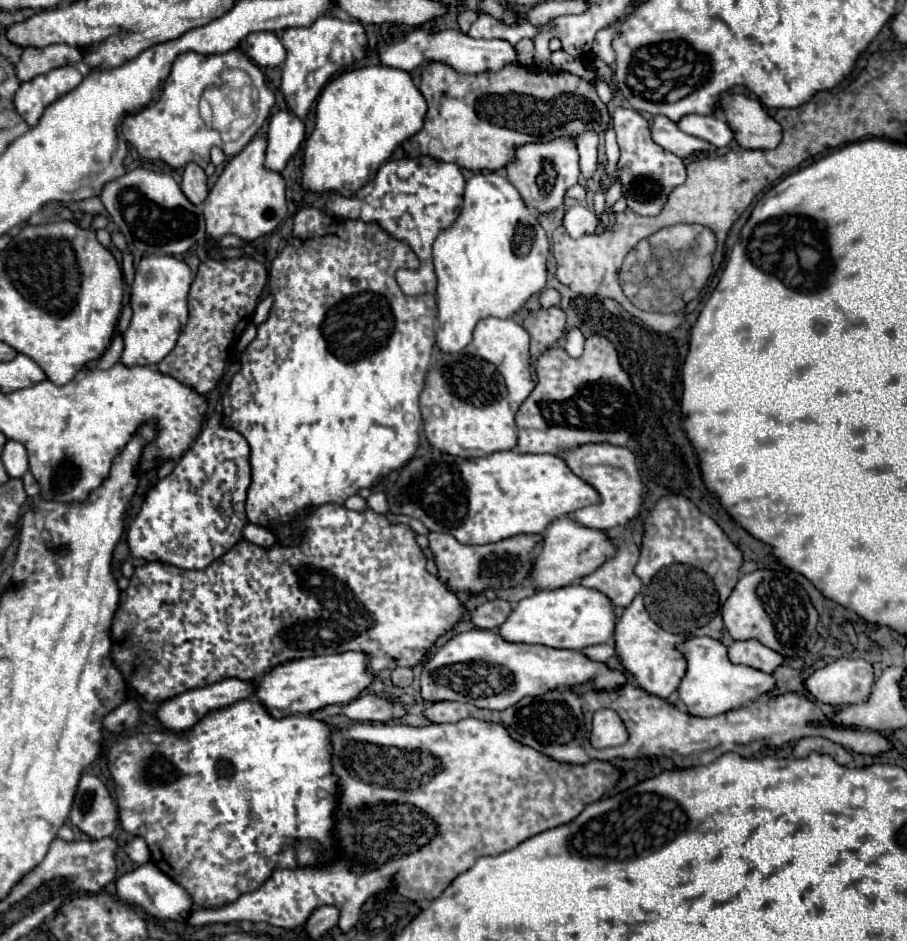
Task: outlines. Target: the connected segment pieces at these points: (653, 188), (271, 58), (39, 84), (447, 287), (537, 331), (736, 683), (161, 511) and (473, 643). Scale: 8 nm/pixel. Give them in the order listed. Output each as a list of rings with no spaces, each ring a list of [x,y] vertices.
[[[618,106],[612,114],[612,126],[618,134],[618,146],[620,146],[620,160],[614,176],[622,182],[622,192],[628,198],[628,208],[640,216],[660,214],[664,206],[664,198],[668,198],[668,194],[676,186],[680,186],[686,178],[684,162],[672,152],[652,142],[648,122],[636,110]]]
[[[256,32],[246,38],[246,54],[260,68],[276,68],[284,62],[286,50],[274,32]]]
[[[74,66],[54,68],[48,74],[40,74],[28,82],[22,82],[14,94],[14,106],[28,126],[36,126],[44,108],[60,98],[60,94],[74,90],[80,82],[82,74]]]
[[[488,172],[488,174],[474,174],[468,184],[466,184],[466,192],[464,192],[464,202],[460,208],[460,214],[456,218],[456,222],[448,228],[442,230],[440,236],[434,242],[434,266],[436,266],[436,276],[438,276],[438,320],[440,320],[440,330],[438,330],[438,348],[444,352],[460,352],[464,346],[468,346],[468,342],[472,342],[472,330],[476,326],[476,322],[480,318],[488,318],[488,316],[496,316],[496,318],[510,318],[516,310],[520,310],[524,306],[524,302],[532,296],[538,294],[546,288],[546,256],[548,256],[548,238],[544,228],[540,226],[540,222],[536,220],[536,216],[530,212],[530,208],[524,204],[522,196],[518,194],[518,190],[508,182],[508,178],[496,174],[496,172]]]
[[[540,308],[528,312],[522,326],[530,334],[530,356],[538,360],[566,332],[566,314],[560,308]]]
[[[694,636],[694,638],[680,642],[676,648],[680,650],[680,654],[684,656],[684,660],[688,664],[686,674],[678,688],[678,696],[686,704],[688,714],[692,714],[692,716],[706,718],[706,716],[716,716],[716,714],[734,710],[740,704],[756,700],[758,696],[770,692],[776,686],[776,682],[770,674],[752,670],[750,666],[730,664],[728,656],[726,656],[726,646],[722,642],[716,642],[714,638]]]
[[[212,414],[176,468],[148,490],[128,528],[132,556],[168,562],[184,570],[202,570],[236,542],[262,538],[262,528],[250,524],[244,512],[250,486],[250,446],[240,432],[222,426],[222,420],[222,414]]]
[[[468,630],[450,638],[422,668],[420,688],[428,702],[468,702],[478,708],[506,710],[524,696],[540,696],[558,686],[594,682],[596,690],[614,690],[624,684],[624,674],[608,670],[574,650],[556,650],[540,644],[512,644],[492,630]]]

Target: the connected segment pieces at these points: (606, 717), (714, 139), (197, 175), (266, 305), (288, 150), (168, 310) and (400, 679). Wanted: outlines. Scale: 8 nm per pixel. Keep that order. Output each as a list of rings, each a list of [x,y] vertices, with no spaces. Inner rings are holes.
[[[600,708],[594,714],[594,728],[590,742],[596,748],[610,748],[610,746],[620,746],[628,740],[628,732],[624,722],[614,714],[614,710]]]
[[[686,114],[676,124],[682,132],[696,136],[696,138],[702,138],[716,148],[724,148],[732,142],[732,130],[728,130],[728,124],[718,116]]]
[[[196,162],[186,164],[184,174],[182,174],[182,184],[180,184],[180,186],[182,186],[186,198],[188,198],[192,204],[202,204],[204,198],[208,196],[206,174],[204,174],[204,170],[202,170]]]
[[[270,294],[258,304],[258,308],[256,308],[256,312],[254,312],[254,318],[252,318],[252,322],[256,324],[256,326],[260,326],[266,318],[268,318],[268,314],[270,314],[270,306],[272,306],[272,298],[270,298]]]
[[[276,112],[268,122],[268,150],[266,166],[270,170],[282,172],[290,156],[300,148],[306,138],[304,122],[292,112]]]
[[[144,256],[140,264],[136,266],[136,278],[132,282],[132,320],[128,330],[124,332],[124,352],[122,352],[122,362],[126,366],[152,366],[158,364],[174,346],[176,340],[188,320],[188,290],[192,284],[192,274],[186,262],[176,260],[174,256]]]
[[[396,668],[392,670],[392,682],[394,686],[398,688],[408,688],[414,680],[414,674],[412,674],[412,668]]]

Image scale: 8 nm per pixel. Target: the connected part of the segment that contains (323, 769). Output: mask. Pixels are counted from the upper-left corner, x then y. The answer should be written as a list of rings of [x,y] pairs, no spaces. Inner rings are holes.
[[[248,698],[234,702],[226,708],[208,712],[200,722],[196,722],[190,730],[182,734],[152,732],[152,734],[124,736],[116,740],[106,754],[108,770],[114,780],[120,824],[128,834],[142,836],[146,840],[152,854],[152,862],[166,876],[170,876],[174,882],[184,886],[186,892],[192,896],[194,904],[202,908],[220,908],[224,904],[234,902],[242,894],[258,890],[276,868],[298,868],[298,866],[304,868],[304,866],[328,864],[336,848],[336,842],[332,838],[332,802],[336,802],[336,790],[338,790],[336,778],[332,778],[332,764],[328,762],[328,730],[332,730],[328,724],[304,714],[294,714],[276,720],[266,712],[266,708],[258,700]]]

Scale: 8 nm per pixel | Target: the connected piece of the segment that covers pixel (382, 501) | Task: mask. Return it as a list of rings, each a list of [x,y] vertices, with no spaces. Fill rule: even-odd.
[[[373,492],[367,499],[367,505],[370,509],[383,514],[388,509],[386,496],[382,492]],[[382,507],[382,508],[381,508]],[[384,509],[384,511],[383,511]],[[382,512],[382,513],[381,513]]]

